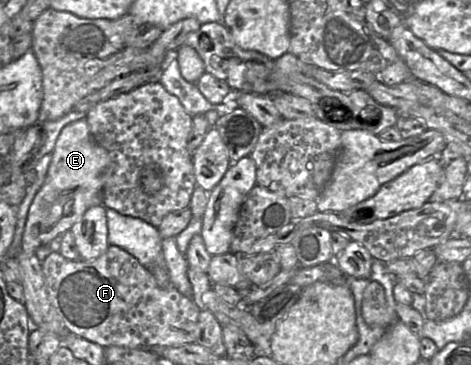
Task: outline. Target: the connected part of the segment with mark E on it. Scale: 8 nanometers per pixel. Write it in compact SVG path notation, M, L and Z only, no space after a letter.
M86 118L65 126L52 151L44 183L29 206L20 252L35 254L40 246L70 231L90 207L102 205L103 184L110 164L108 151L92 140Z

